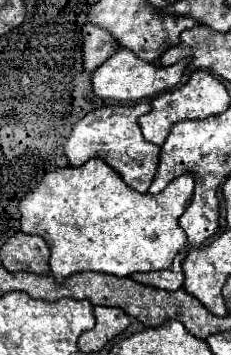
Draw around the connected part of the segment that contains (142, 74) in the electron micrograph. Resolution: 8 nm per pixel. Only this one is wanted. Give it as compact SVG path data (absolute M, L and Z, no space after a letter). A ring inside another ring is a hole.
M118 49L108 61L104 61L104 65L100 65L92 73L92 93L98 99L112 99L112 101L140 101L146 97L154 97L156 93L162 93L162 91L178 85L186 65L188 65L188 59L186 61L182 59L170 67L142 63L142 59L138 59L132 51Z

